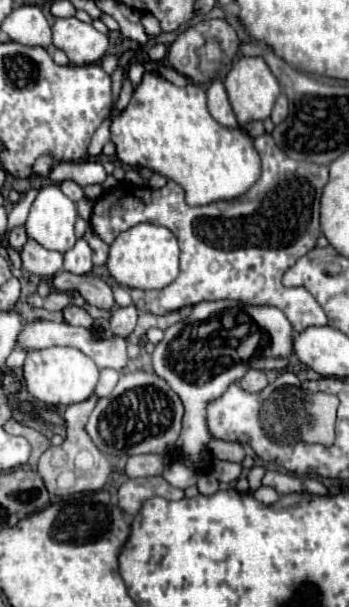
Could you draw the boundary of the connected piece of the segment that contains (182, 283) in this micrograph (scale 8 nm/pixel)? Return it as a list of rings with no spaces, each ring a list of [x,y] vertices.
[[[271,134],[253,138],[253,146],[261,156],[261,176],[249,192],[239,198],[189,206],[183,188],[171,180],[159,190],[119,184],[97,198],[91,226],[107,244],[111,244],[119,232],[141,222],[165,226],[179,240],[179,276],[161,290],[131,290],[133,304],[141,312],[167,314],[203,300],[233,298],[253,306],[281,308],[295,332],[327,324],[327,316],[317,300],[311,294],[305,294],[303,288],[285,288],[281,278],[287,268],[317,246],[321,234],[319,200],[323,186],[329,180],[329,168],[291,160],[277,148]]]

